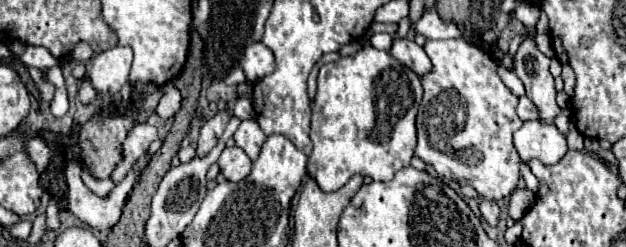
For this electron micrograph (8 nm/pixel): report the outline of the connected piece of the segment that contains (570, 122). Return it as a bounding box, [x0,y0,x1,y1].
[514,30,576,134]

